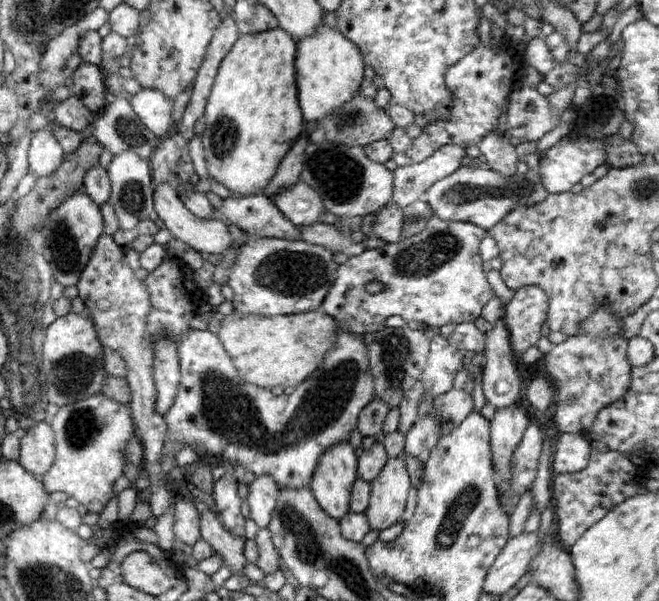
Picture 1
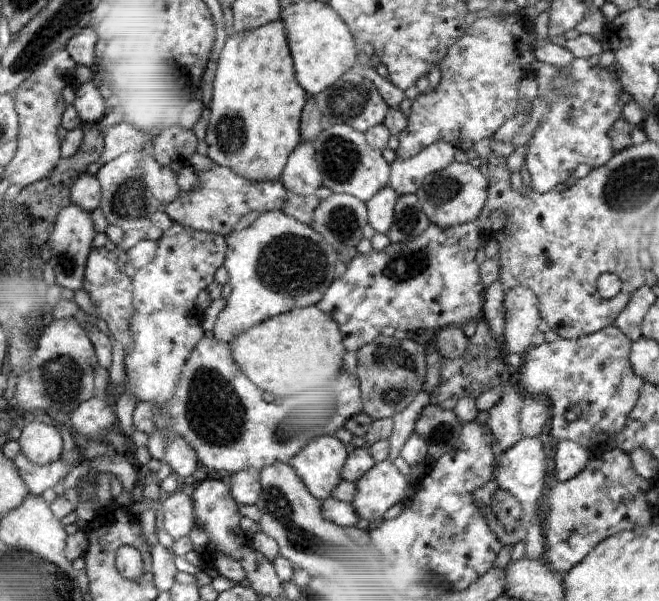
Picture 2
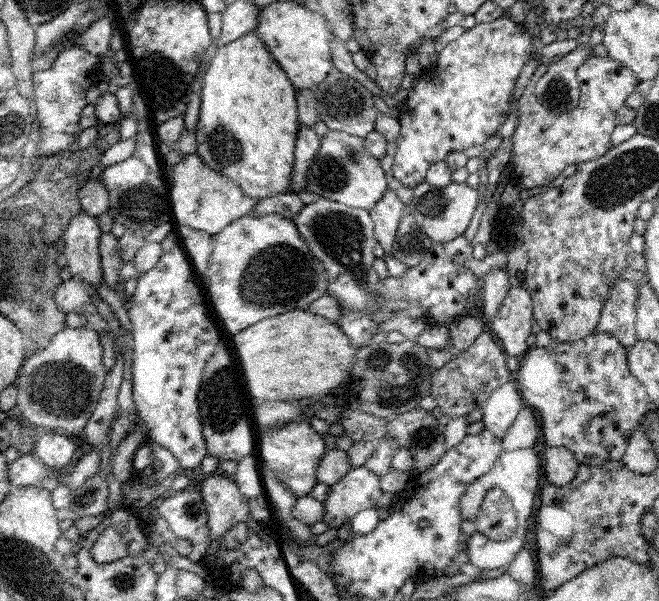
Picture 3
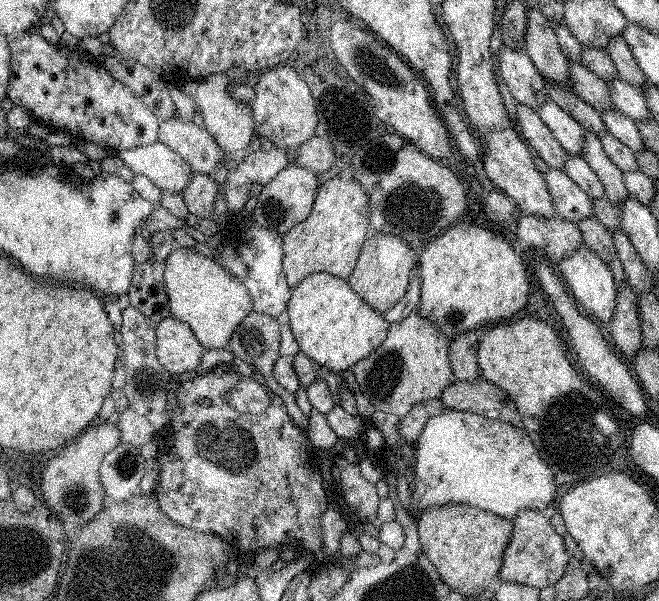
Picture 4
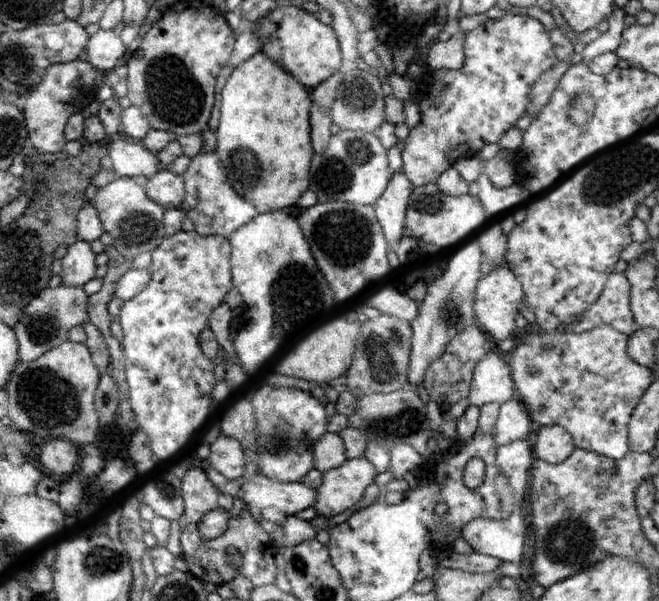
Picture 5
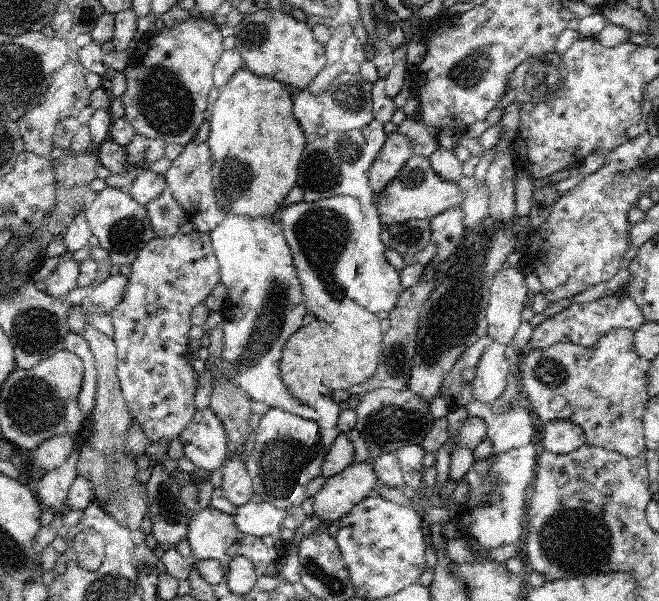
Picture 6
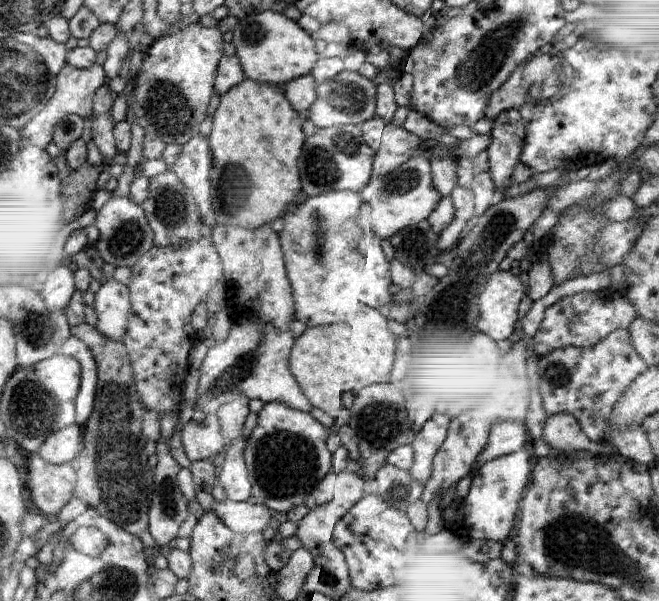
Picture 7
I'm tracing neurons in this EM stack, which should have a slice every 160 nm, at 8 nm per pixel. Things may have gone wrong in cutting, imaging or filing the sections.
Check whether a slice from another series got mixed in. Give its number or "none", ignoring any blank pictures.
4

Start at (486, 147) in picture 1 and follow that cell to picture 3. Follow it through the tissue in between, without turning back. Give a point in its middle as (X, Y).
(570, 245)

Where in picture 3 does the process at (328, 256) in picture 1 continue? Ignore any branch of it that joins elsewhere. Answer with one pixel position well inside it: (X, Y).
(264, 274)

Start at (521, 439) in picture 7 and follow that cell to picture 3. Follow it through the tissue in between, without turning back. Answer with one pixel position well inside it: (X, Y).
(523, 434)

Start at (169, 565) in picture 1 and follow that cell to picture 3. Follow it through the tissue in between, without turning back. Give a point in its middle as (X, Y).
(118, 594)

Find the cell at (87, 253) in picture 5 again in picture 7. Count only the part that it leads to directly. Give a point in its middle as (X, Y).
(59, 287)

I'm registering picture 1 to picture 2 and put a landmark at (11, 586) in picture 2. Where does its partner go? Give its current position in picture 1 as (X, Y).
(19, 587)

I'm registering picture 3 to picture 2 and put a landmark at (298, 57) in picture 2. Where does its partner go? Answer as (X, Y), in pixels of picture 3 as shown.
(287, 59)

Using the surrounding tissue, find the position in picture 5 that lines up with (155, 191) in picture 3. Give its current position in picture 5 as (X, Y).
(148, 207)

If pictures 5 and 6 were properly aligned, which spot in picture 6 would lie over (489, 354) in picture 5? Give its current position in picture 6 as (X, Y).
(502, 355)

